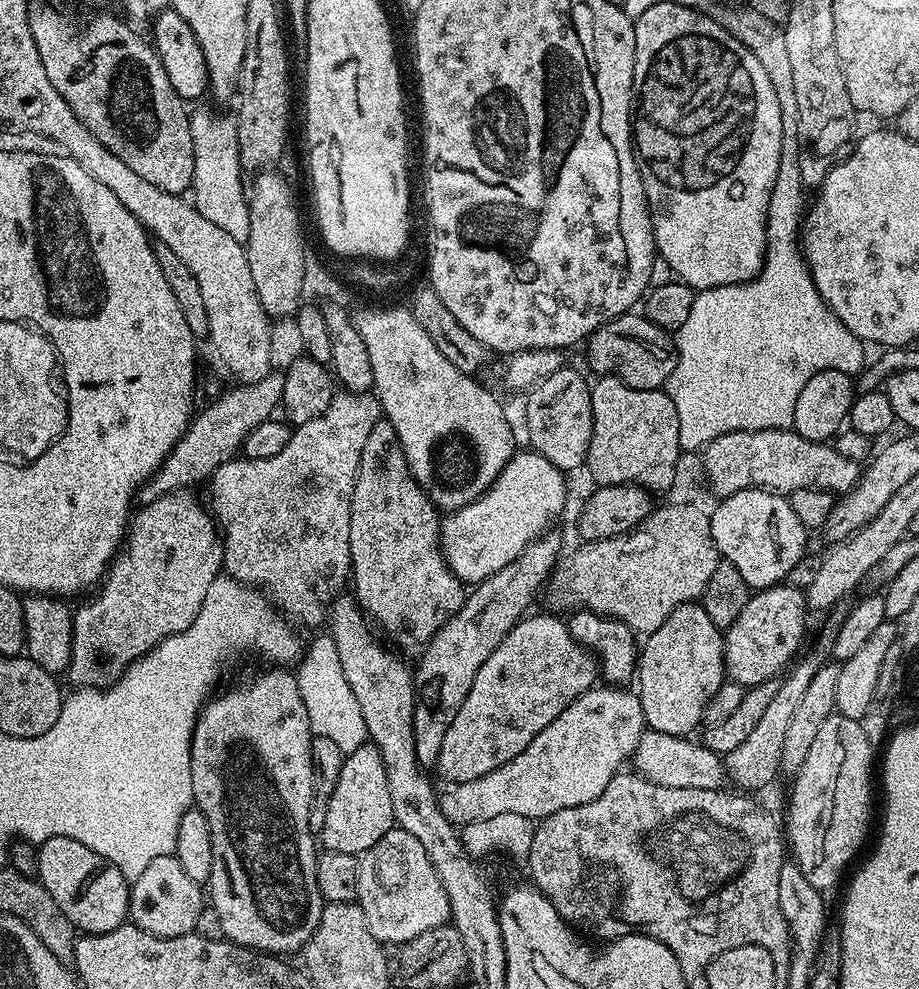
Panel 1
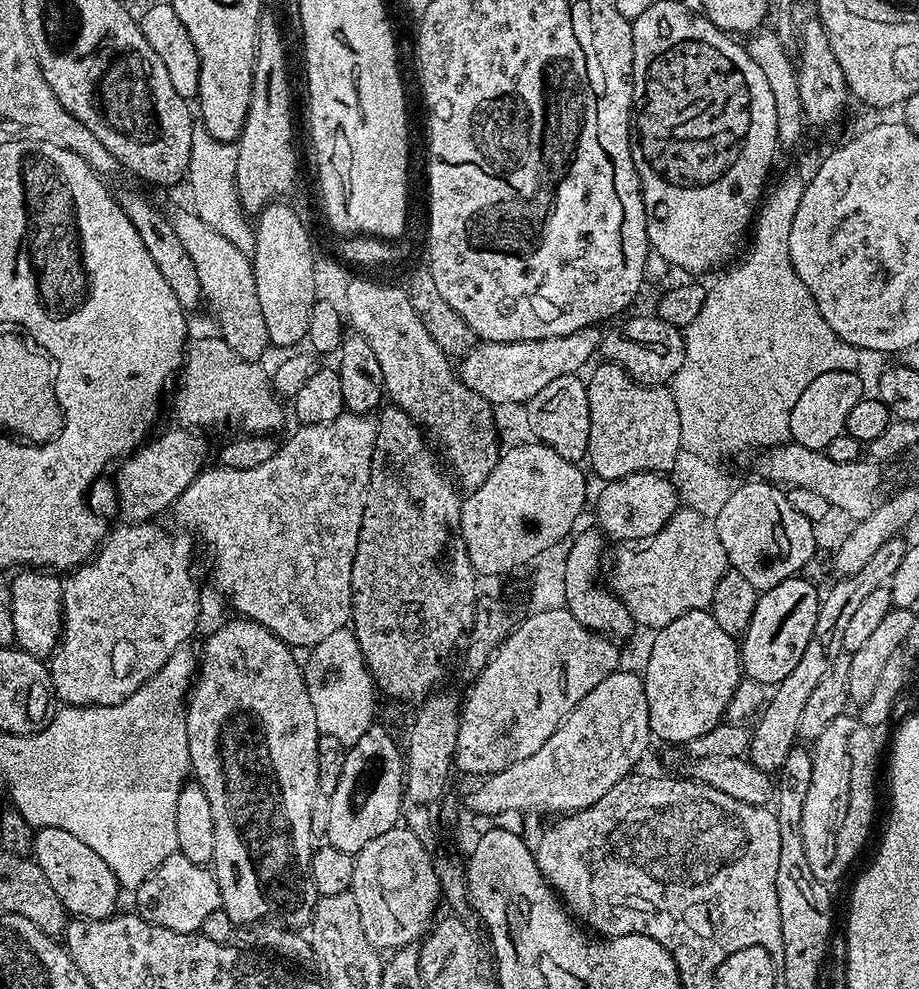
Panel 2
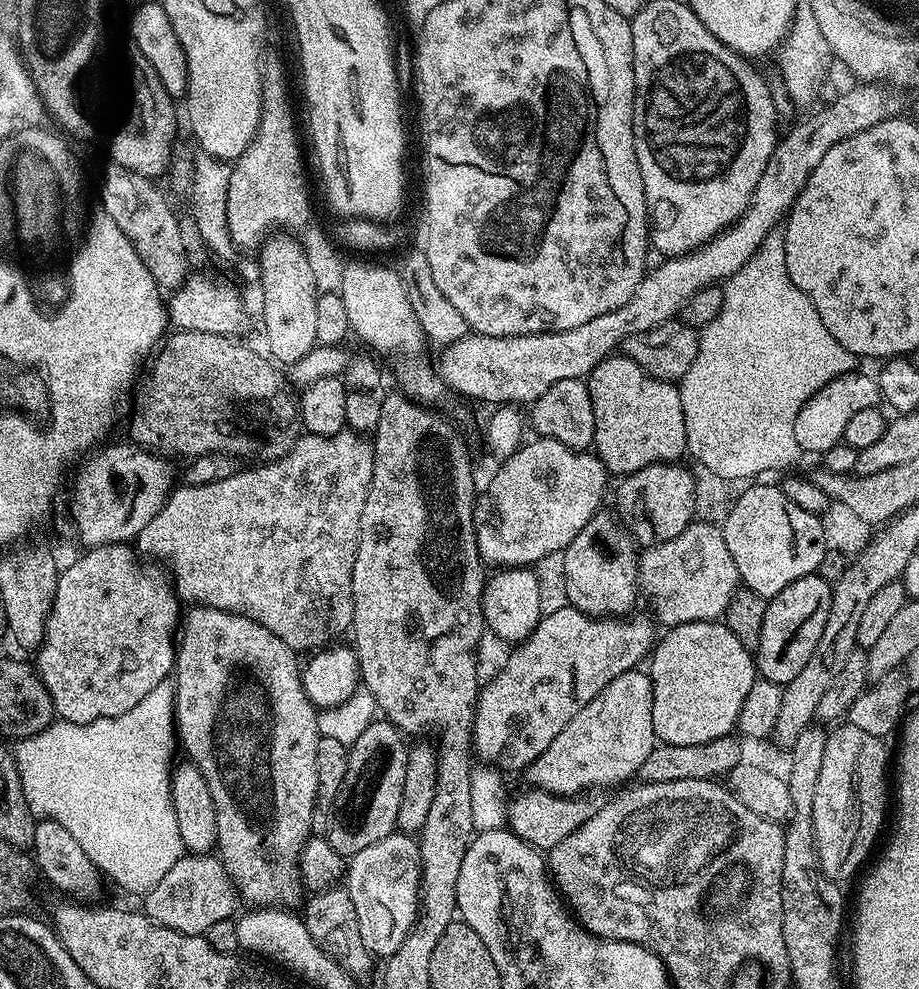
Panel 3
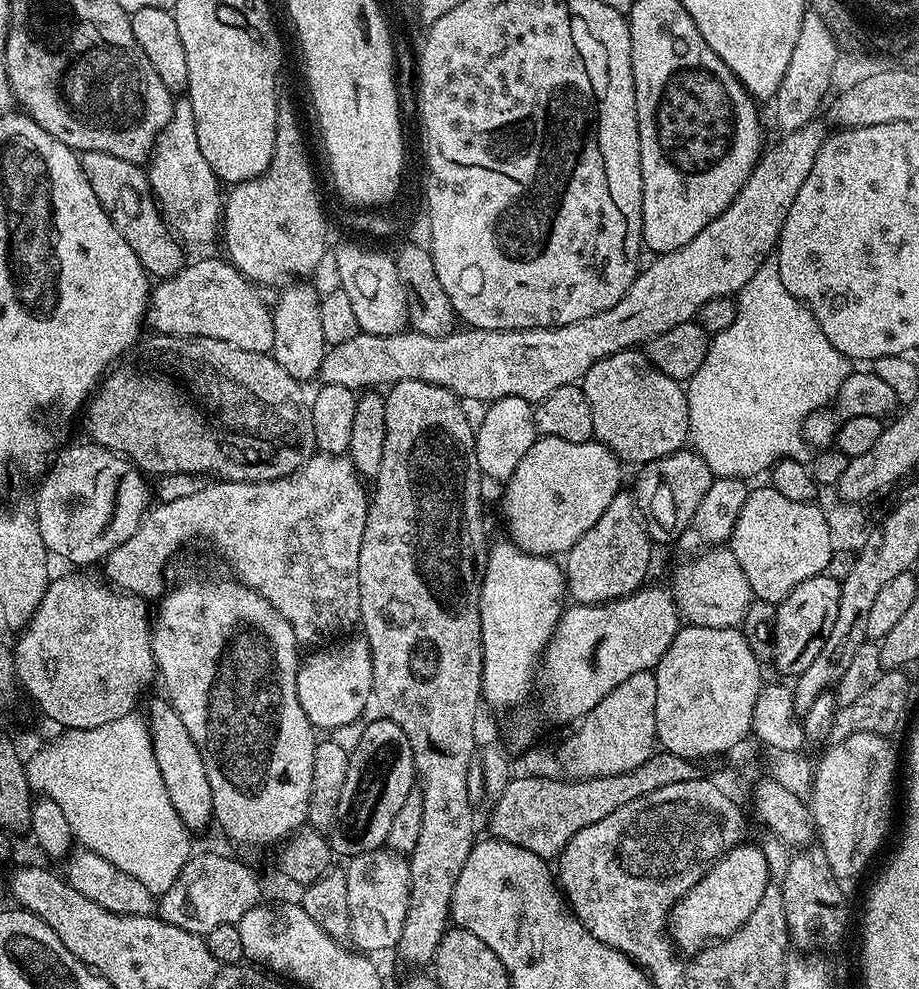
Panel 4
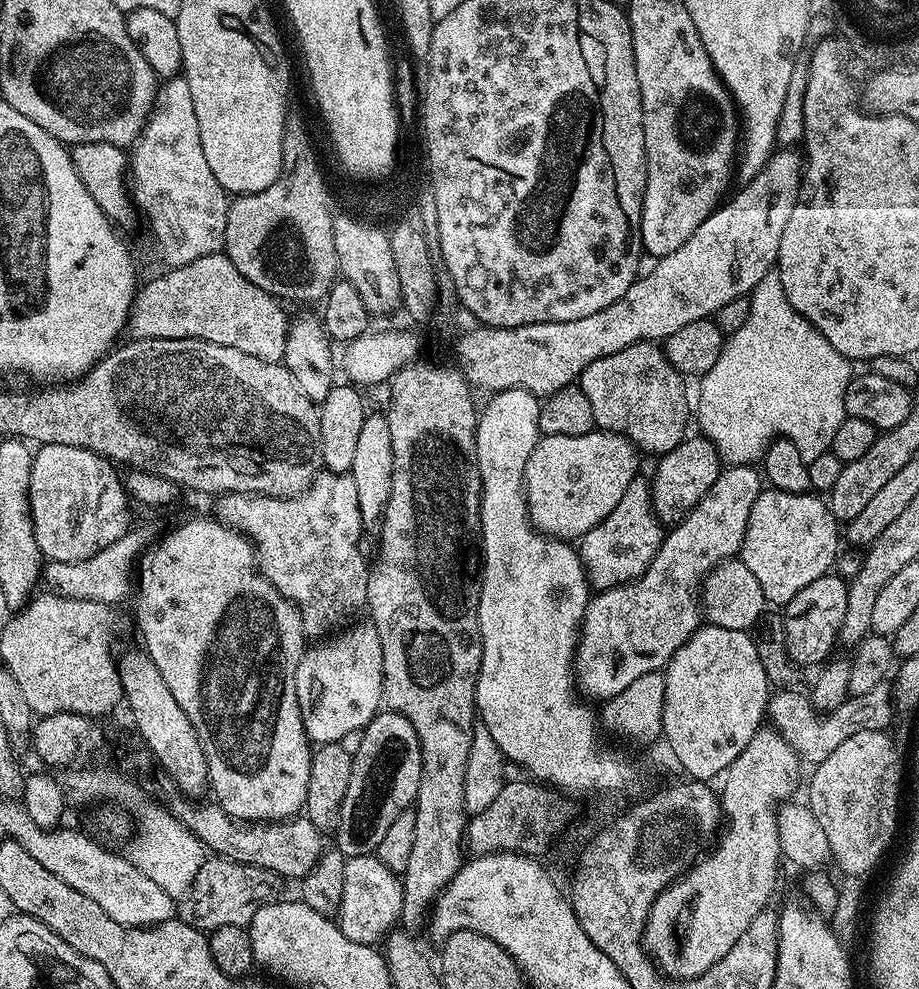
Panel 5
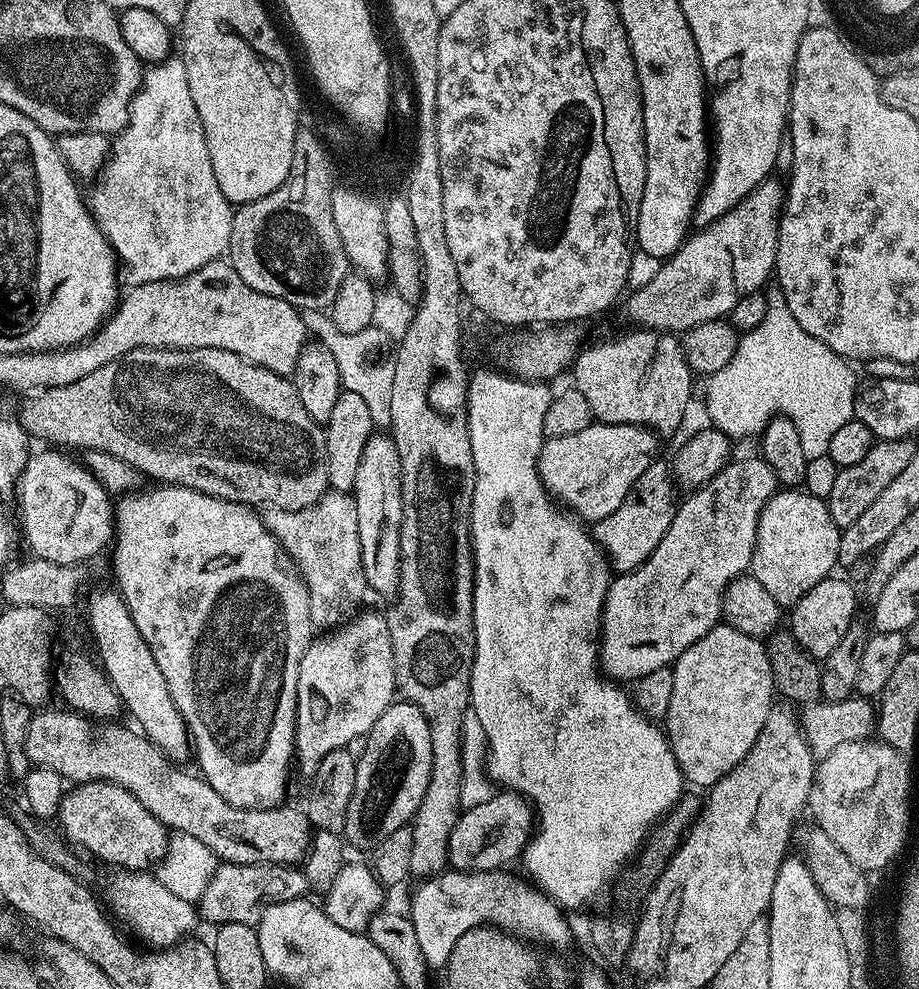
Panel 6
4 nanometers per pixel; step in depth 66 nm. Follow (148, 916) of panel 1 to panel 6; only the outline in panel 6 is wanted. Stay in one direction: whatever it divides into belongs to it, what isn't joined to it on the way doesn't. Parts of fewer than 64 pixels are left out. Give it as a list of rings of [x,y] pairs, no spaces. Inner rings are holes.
[[[225,864],[217,867],[206,890],[200,895],[198,912],[219,926],[224,923],[240,922],[257,925],[260,916],[271,904],[301,899],[309,891],[308,879],[299,867],[290,864]]]

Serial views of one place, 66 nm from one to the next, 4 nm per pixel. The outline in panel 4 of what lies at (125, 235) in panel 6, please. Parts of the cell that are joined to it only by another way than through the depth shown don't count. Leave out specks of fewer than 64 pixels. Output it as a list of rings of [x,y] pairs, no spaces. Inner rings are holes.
[[[188,99],[175,101],[172,120],[161,130],[146,171],[156,203],[160,205],[169,228],[181,241],[208,244],[215,236],[217,239],[218,225],[222,220],[222,188],[210,170],[210,162],[202,158],[198,130],[194,126],[194,110]]]

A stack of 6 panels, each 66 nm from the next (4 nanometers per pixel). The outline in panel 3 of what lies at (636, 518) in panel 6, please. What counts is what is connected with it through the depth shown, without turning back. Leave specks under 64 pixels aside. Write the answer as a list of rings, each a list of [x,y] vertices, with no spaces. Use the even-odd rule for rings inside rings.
[[[595,512],[590,522],[574,534],[574,542],[567,544],[562,553],[564,596],[568,599],[565,601],[595,620],[627,617],[636,604],[640,582],[641,553],[638,545],[620,517],[608,512]]]

